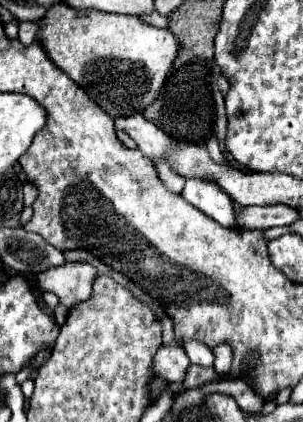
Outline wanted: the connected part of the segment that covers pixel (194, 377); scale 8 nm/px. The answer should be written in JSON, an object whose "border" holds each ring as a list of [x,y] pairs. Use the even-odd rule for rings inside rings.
{"border":[[[191,365],[186,373],[183,386],[186,389],[193,389],[194,387],[199,387],[204,383],[219,381],[223,378],[224,375],[216,373],[213,367],[203,368],[197,365]]]}

